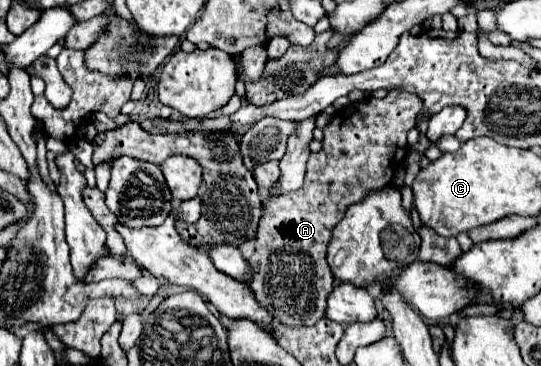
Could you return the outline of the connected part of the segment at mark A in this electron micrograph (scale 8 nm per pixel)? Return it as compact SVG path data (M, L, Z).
M390 90L382 100L364 98L360 102L352 102L350 106L338 110L334 120L326 124L322 150L310 154L306 166L304 186L296 192L270 198L264 202L264 212L258 224L256 234L256 252L248 260L254 268L254 276L250 280L250 288L256 294L256 300L268 308L276 320L286 326L312 326L324 316L326 296L334 288L332 268L324 260L328 250L328 240L332 238L332 228L344 218L344 212L350 204L356 204L370 190L380 190L390 184L394 172L404 164L408 146L406 134L416 126L416 116L420 112L420 98L404 92Z

